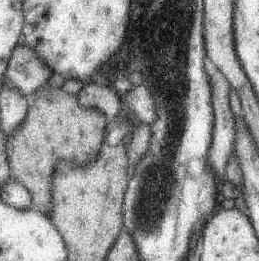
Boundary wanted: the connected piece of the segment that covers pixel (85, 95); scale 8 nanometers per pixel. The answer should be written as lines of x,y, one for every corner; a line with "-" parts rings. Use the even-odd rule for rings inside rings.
87,83
77,94
77,102
83,108
96,108
106,117
116,119
121,114
123,104
115,91
112,84
103,88
101,85

